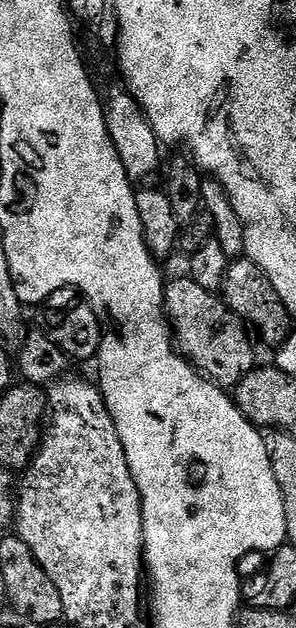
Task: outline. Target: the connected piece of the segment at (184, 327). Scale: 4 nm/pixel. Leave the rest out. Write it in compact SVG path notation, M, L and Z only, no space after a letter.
M181 276L167 283L164 287L164 313L172 327L172 336L177 350L192 363L192 367L200 371L209 382L215 382L221 388L235 388L245 376L257 365L256 350L252 347L253 335L249 327L238 315L224 303L223 297L213 291L194 284L194 280Z

